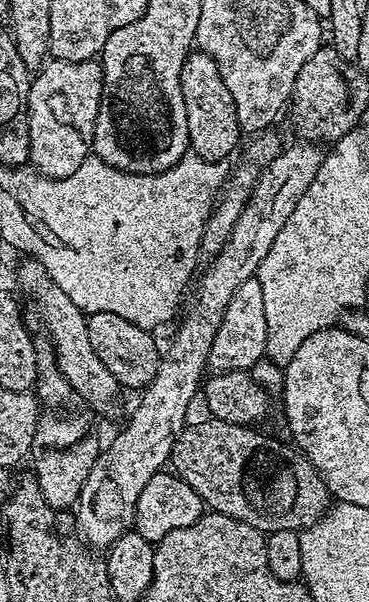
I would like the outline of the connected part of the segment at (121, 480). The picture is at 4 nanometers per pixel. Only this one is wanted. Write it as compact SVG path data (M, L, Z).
M295 140L292 146L291 143L284 145L283 151L268 164L265 172L261 172L241 216L237 216L237 224L233 224L229 240L225 240L225 248L206 263L207 271L199 287L198 282L194 287L195 299L187 310L187 316L175 339L162 351L157 376L153 376L150 384L144 386L138 395L139 403L131 419L124 424L123 431L108 446L106 443L100 449L93 468L89 468L89 476L77 503L77 530L88 547L110 548L124 532L134 527L141 488L145 488L145 484L149 484L149 480L168 465L175 441L183 427L188 425L187 409L194 398L196 401L208 373L207 357L213 348L213 336L217 336L221 316L225 316L233 292L237 292L245 280L258 275L261 260L265 260L273 248L277 232L285 228L285 220L293 216L293 208L299 206L301 196L309 194L309 184L313 184L324 157L322 145Z

